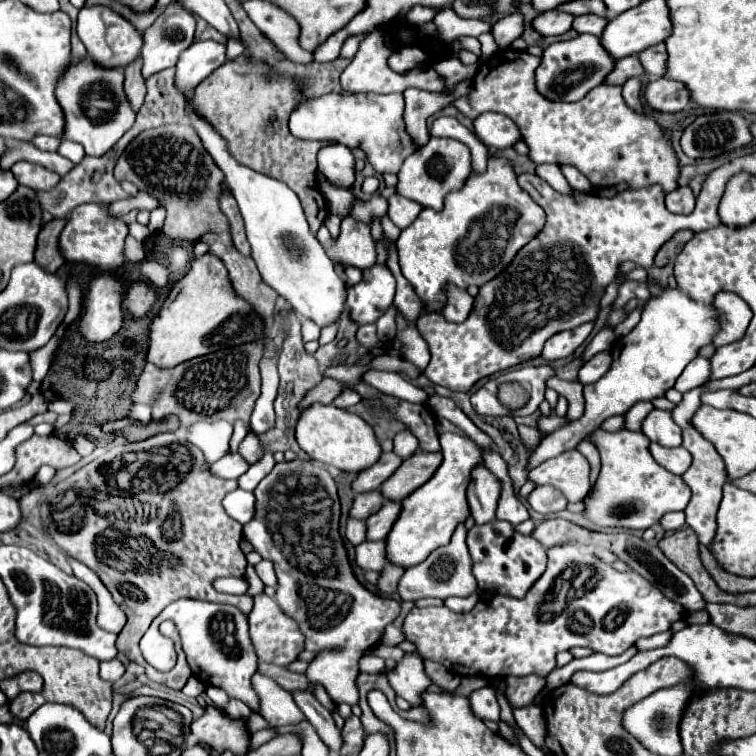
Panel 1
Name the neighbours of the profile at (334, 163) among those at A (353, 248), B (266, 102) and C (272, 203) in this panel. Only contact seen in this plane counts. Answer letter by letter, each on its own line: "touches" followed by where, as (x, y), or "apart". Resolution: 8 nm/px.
A: apart
B: touches (316, 156)
C: apart

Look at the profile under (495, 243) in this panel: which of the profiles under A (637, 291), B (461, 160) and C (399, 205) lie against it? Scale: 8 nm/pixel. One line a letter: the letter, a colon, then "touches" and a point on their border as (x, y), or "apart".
A: apart
B: touches (461, 186)
C: touches (413, 220)

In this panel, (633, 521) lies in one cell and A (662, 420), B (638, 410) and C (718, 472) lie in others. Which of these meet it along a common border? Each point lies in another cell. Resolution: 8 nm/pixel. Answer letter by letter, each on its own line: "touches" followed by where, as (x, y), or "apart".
A: touches (646, 436)
B: touches (631, 430)
C: touches (689, 489)

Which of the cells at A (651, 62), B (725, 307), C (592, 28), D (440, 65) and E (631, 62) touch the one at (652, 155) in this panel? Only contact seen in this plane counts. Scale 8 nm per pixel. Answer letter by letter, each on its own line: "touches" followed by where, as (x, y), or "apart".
A: apart
B: apart
C: apart
D: touches (476, 71)
E: touches (612, 84)

